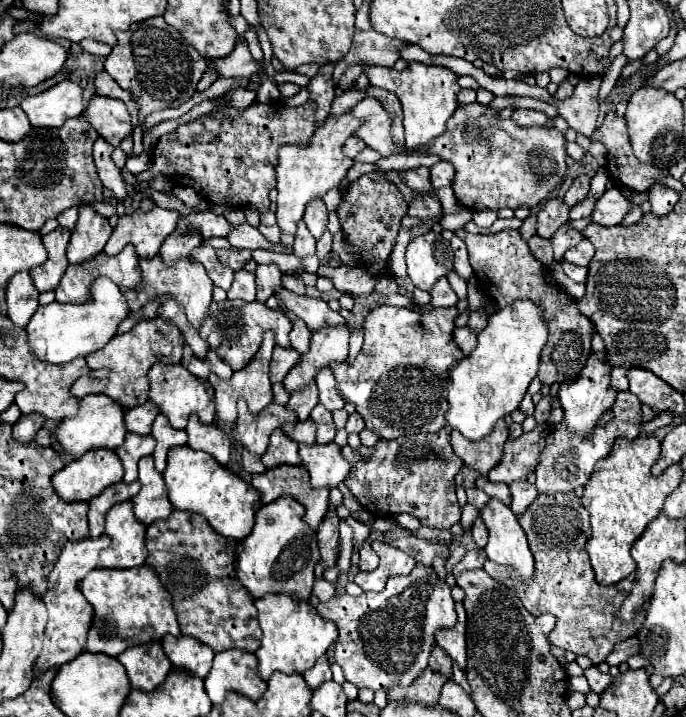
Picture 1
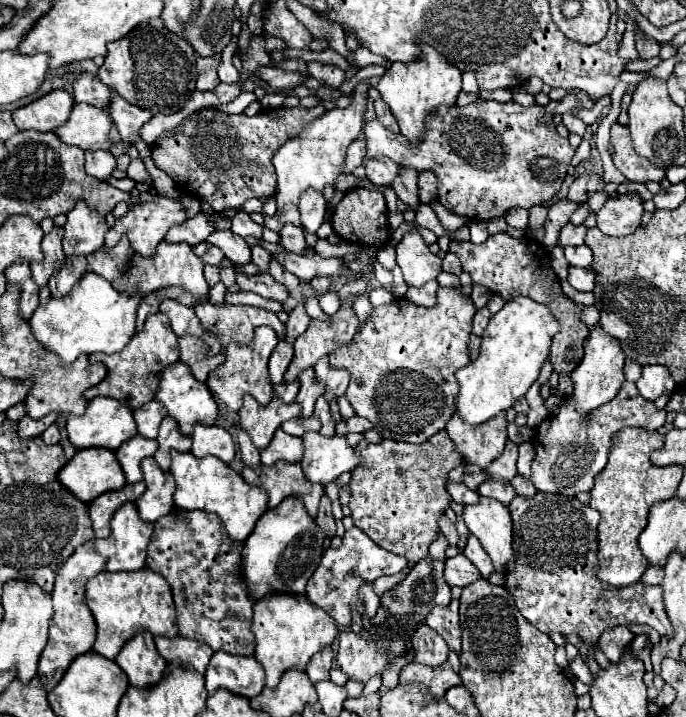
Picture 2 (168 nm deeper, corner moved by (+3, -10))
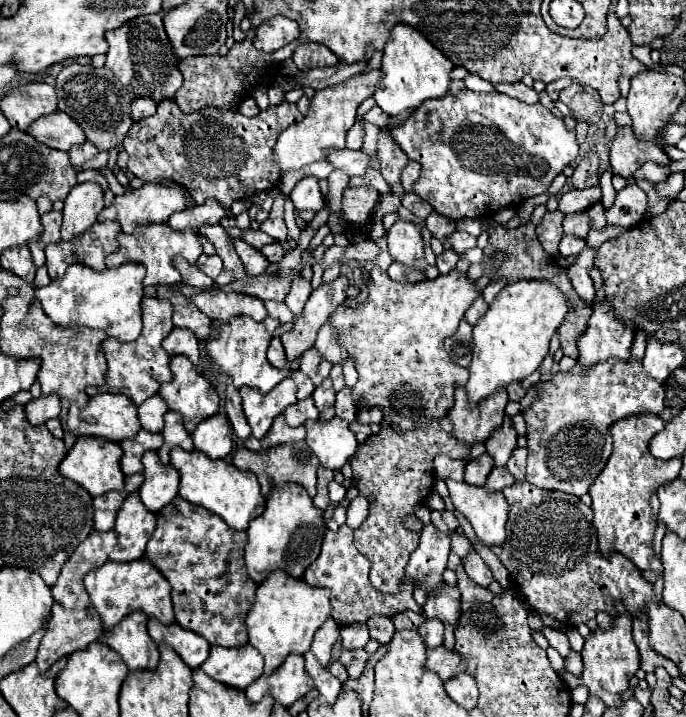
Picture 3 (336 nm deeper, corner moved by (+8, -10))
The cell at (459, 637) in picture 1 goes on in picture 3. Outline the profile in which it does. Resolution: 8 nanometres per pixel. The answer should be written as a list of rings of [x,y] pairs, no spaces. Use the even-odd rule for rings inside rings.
[[[444,584],[440,594],[430,594],[422,606],[426,618],[438,618],[442,624],[456,628],[460,618],[460,592]]]

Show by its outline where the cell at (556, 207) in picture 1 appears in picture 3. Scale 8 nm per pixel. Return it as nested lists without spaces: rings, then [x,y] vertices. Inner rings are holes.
[[[588,188],[588,190],[570,190],[566,194],[560,196],[558,200],[558,210],[562,214],[574,214],[574,212],[582,212],[588,210],[592,204],[600,202],[600,188]]]

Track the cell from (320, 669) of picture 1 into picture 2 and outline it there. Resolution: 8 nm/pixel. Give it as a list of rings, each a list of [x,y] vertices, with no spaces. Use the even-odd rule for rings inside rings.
[[[329,646],[329,650],[321,650],[321,654],[315,654],[309,660],[309,666],[305,668],[307,676],[311,678],[311,682],[319,682],[319,680],[329,680],[329,670],[333,664],[333,650]]]

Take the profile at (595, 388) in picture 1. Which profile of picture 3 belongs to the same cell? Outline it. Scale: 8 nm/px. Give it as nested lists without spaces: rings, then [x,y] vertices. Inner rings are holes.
[[[606,302],[594,304],[594,312],[588,320],[584,334],[578,338],[578,366],[590,370],[598,362],[610,358],[630,358],[630,346],[634,338],[632,326],[624,326],[612,318],[612,306]]]

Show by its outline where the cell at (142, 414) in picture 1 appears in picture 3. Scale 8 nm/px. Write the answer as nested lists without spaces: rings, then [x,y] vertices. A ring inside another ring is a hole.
[[[158,394],[148,398],[144,404],[138,406],[138,420],[140,420],[142,428],[148,432],[160,432],[164,426],[162,418],[164,418],[166,410],[168,410],[168,406]]]

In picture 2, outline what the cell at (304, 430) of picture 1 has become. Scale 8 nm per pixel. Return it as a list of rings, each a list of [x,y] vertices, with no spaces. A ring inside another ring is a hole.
[[[299,416],[299,418],[295,418],[295,420],[289,420],[289,422],[285,422],[281,428],[283,428],[285,432],[293,434],[293,436],[303,436],[305,432],[311,432],[311,430],[319,432],[319,428],[321,428],[321,422],[317,420],[317,416],[309,416],[309,418],[303,418],[303,416]]]

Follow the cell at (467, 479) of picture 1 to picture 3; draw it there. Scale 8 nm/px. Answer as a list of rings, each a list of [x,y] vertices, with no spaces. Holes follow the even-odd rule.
[[[482,454],[482,456],[478,456],[466,464],[464,482],[472,484],[472,486],[484,486],[492,468],[494,468],[492,458],[488,458],[488,454]]]

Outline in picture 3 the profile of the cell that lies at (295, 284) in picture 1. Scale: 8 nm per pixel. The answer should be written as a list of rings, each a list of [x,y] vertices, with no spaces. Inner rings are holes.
[[[274,242],[274,244],[264,246],[262,254],[268,258],[268,262],[280,262],[280,260],[282,260],[282,256],[284,256],[284,248],[282,248],[282,244]]]

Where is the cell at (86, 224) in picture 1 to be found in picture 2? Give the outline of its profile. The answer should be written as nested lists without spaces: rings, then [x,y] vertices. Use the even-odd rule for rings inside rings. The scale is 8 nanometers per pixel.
[[[77,202],[77,206],[67,214],[65,236],[63,236],[63,252],[65,256],[87,256],[103,246],[103,236],[109,230],[105,216],[89,210],[85,202]]]

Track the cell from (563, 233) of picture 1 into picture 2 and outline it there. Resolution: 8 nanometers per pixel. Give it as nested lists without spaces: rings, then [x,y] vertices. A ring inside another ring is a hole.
[[[569,222],[569,226],[563,226],[561,228],[561,246],[581,246],[583,240],[585,240],[585,232],[587,228],[581,224],[581,226],[573,226]]]

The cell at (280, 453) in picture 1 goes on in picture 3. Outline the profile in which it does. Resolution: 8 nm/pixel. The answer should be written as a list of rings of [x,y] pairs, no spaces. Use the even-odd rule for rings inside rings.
[[[278,416],[272,424],[272,428],[268,430],[268,434],[262,438],[262,440],[256,440],[256,438],[248,438],[248,442],[244,442],[244,446],[248,450],[254,450],[254,452],[260,452],[260,450],[268,450],[272,446],[280,446],[280,444],[288,444],[288,442],[300,442],[304,440],[306,436],[306,430],[304,426],[298,426],[298,428],[290,428],[286,426],[284,418]]]

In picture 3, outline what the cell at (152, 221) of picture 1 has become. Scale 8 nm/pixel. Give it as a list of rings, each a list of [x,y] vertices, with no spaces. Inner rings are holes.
[[[146,182],[138,190],[116,196],[112,204],[116,208],[116,222],[122,226],[124,234],[134,234],[134,230],[140,226],[164,224],[170,214],[186,208],[182,188],[176,182]]]

